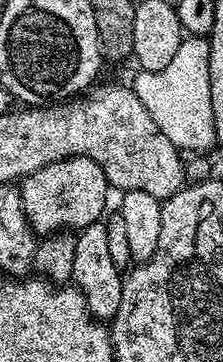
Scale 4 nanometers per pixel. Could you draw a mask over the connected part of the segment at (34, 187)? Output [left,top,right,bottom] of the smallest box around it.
[17,157,109,235]

